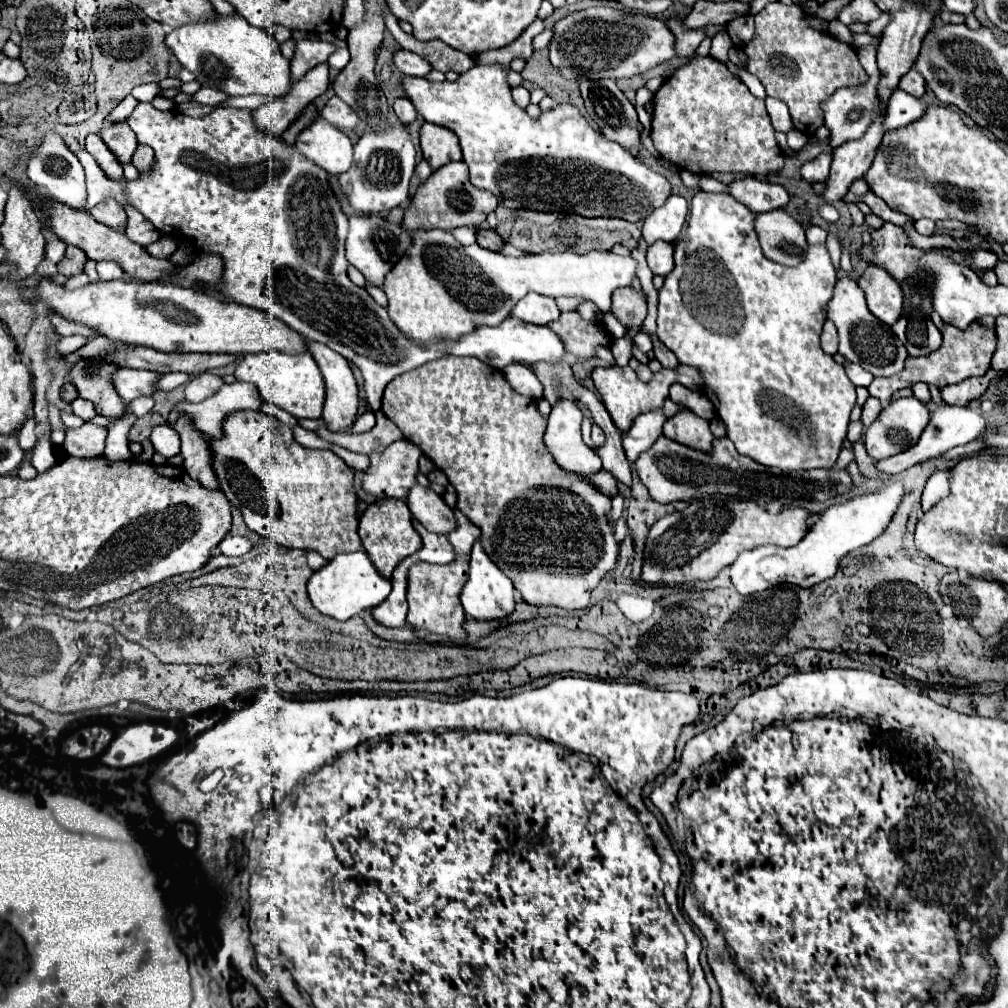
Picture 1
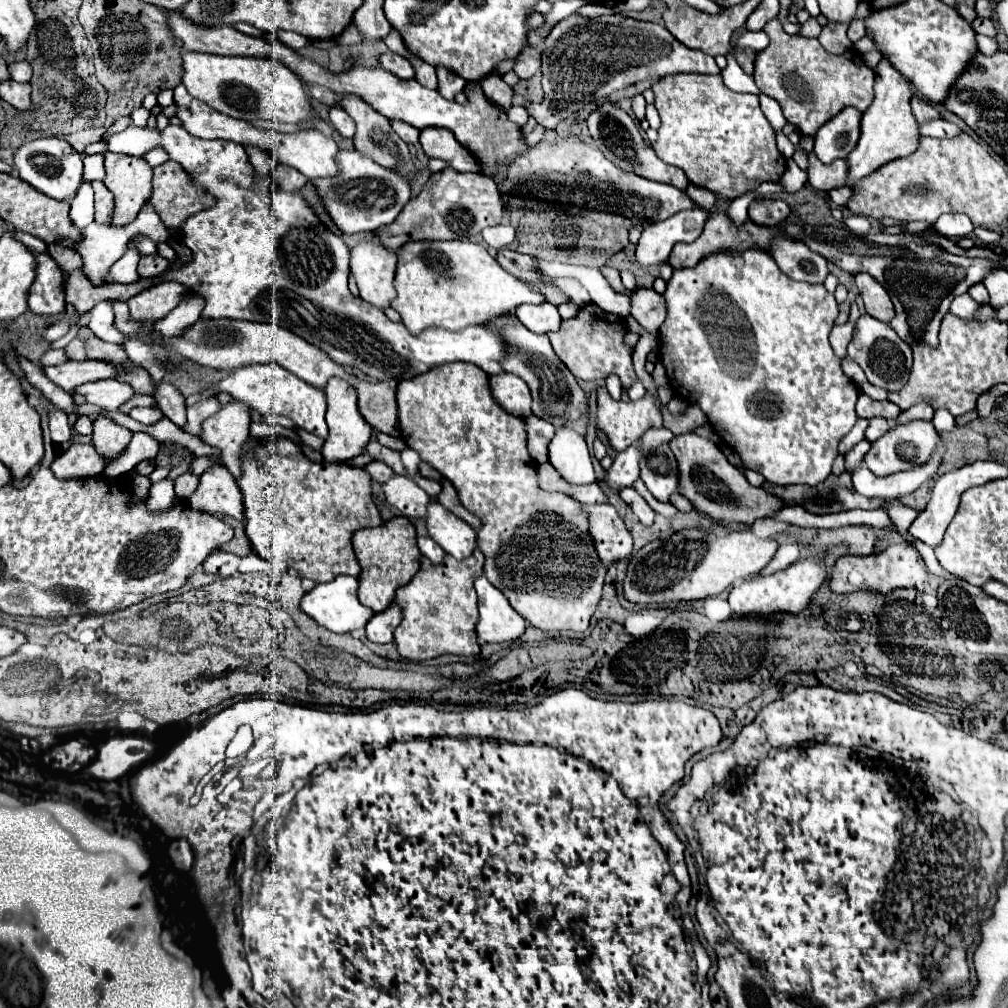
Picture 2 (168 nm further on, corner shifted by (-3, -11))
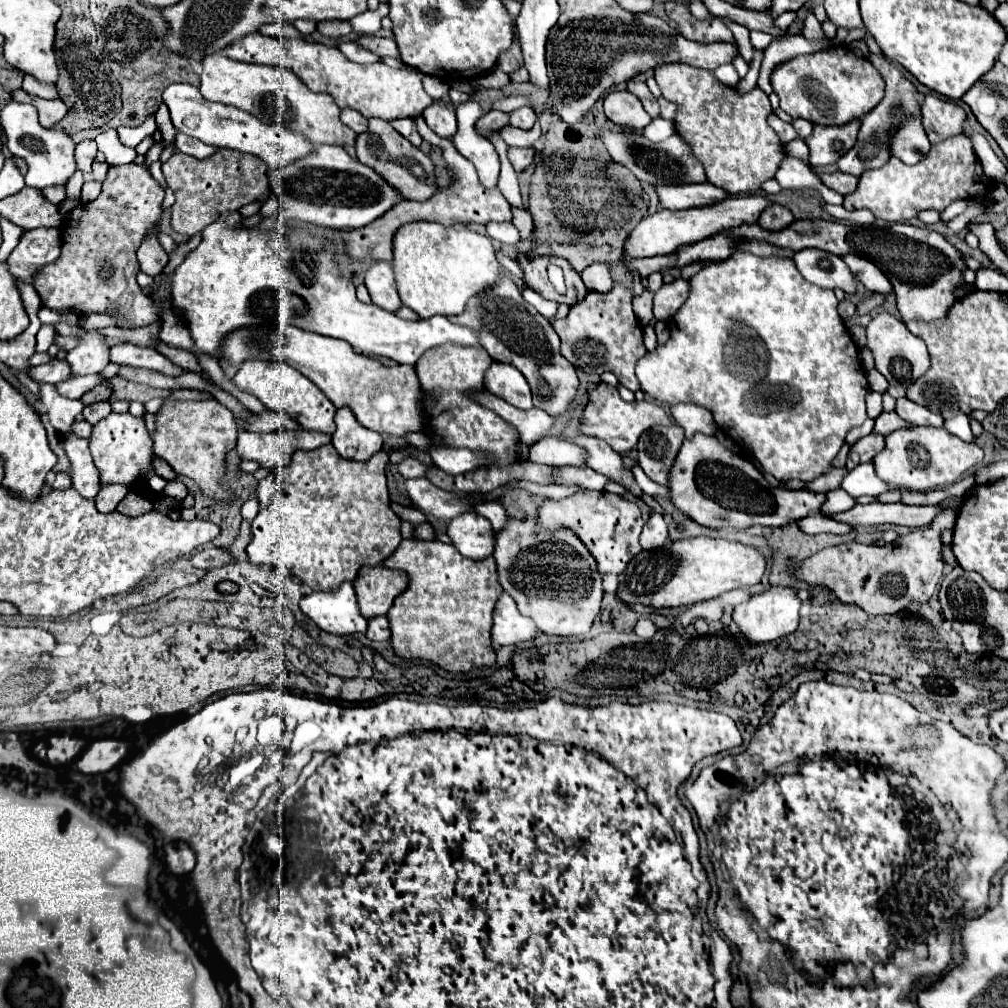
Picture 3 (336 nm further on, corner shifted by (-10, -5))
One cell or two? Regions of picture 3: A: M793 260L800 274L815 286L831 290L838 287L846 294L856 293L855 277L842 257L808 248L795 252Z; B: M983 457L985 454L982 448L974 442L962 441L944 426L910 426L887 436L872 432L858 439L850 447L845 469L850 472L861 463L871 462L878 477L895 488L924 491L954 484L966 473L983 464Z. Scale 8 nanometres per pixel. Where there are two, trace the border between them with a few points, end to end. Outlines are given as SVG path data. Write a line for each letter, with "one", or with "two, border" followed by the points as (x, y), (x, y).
A: one
B: two, border (885, 436), (883, 447), (871, 461)

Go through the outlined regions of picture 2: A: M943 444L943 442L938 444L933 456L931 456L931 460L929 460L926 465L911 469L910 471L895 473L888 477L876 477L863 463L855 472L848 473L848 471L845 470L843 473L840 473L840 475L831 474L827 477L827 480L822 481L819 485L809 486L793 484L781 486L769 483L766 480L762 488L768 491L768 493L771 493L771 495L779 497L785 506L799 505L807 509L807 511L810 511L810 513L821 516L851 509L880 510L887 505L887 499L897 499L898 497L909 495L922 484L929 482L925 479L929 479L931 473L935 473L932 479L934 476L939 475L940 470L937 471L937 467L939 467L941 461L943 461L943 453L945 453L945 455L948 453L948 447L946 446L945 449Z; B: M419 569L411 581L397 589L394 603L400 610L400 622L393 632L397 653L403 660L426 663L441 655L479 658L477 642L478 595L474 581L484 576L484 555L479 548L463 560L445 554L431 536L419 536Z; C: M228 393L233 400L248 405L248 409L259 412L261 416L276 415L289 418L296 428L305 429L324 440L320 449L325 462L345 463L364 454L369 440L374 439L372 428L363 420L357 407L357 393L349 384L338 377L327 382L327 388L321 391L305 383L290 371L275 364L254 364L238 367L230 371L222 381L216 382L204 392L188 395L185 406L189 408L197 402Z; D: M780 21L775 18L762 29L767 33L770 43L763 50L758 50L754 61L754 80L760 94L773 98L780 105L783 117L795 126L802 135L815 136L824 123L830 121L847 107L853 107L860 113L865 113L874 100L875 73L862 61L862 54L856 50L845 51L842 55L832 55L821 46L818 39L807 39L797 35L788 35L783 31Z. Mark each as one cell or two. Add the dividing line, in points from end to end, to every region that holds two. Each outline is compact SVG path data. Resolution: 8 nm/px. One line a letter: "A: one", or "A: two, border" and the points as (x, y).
A: two, border (852, 473), (850, 475), (850, 484), (856, 492), (866, 497), (883, 497), (886, 499)
B: two, border (421, 554), (433, 563), (438, 563), (445, 554)
C: two, border (324, 391), (327, 406), (325, 410), (327, 425), (325, 440)
D: one

